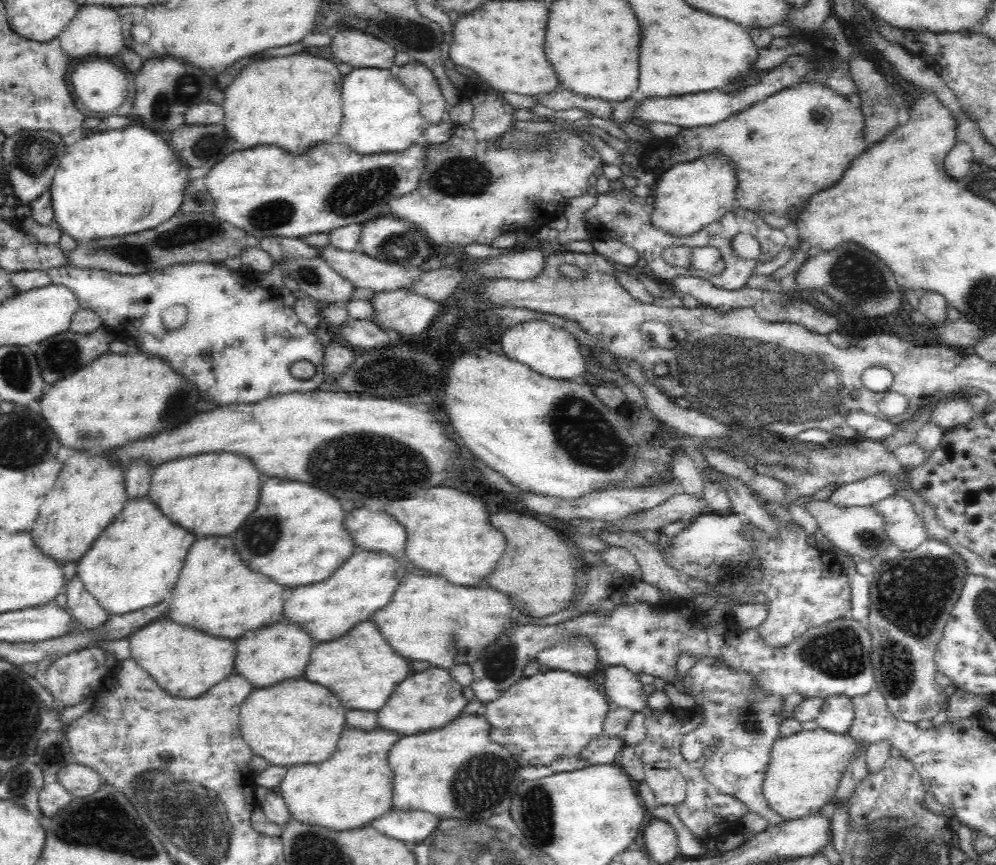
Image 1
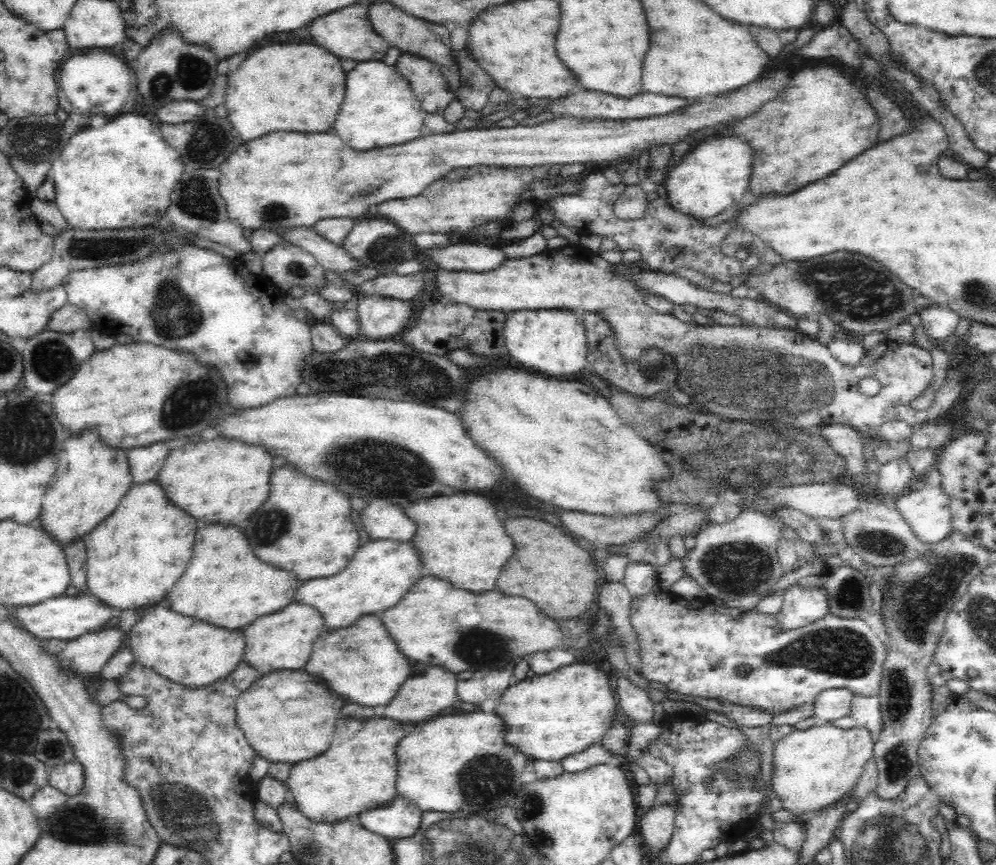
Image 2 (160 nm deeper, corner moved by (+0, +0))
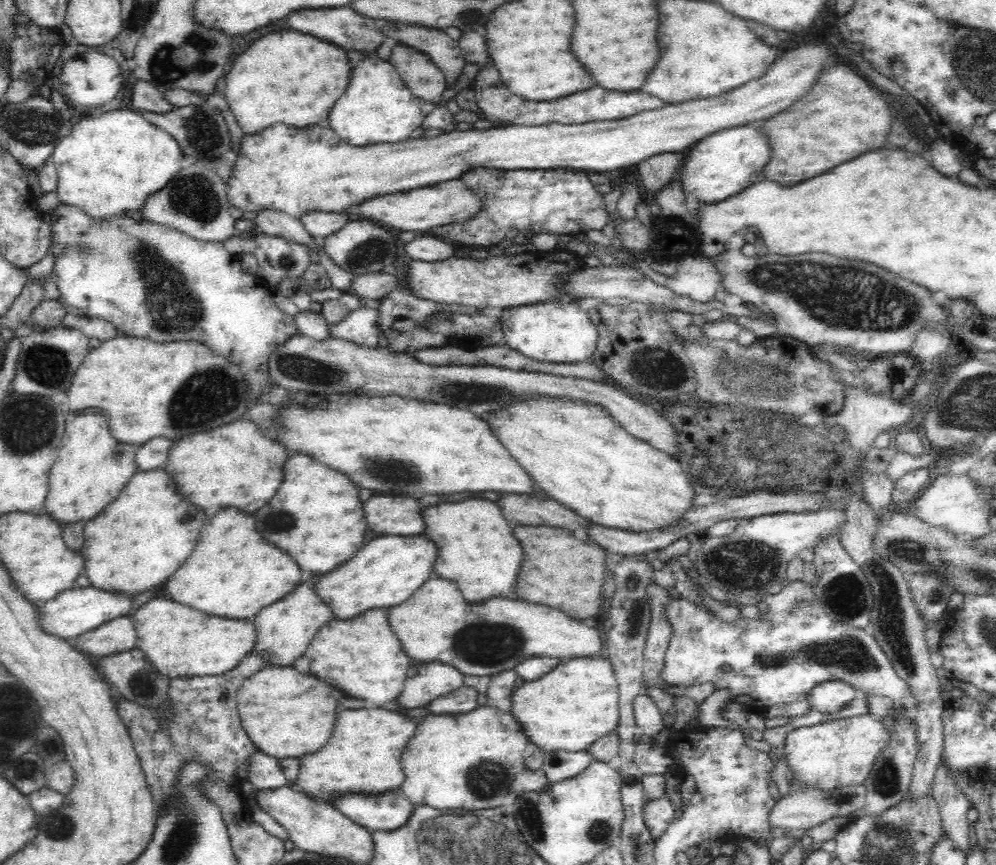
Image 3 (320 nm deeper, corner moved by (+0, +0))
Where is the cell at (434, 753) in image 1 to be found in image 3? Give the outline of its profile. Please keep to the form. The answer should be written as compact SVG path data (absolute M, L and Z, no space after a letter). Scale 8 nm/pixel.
M492 705L476 707L466 713L430 713L419 720L416 732L407 740L401 754L405 777L399 789L412 805L438 811L470 812L500 807L508 794L517 796L512 784L516 775L524 770L524 748L528 742L514 716Z

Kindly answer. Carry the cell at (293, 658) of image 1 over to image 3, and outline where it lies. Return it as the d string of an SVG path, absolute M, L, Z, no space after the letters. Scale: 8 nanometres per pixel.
M317 575L310 580L301 581L299 586L282 600L262 610L252 618L253 628L255 629L255 641L251 652L257 654L265 662L266 666L291 666L304 656L306 648L316 632L324 624L334 619L331 610L322 602L321 598L314 595L314 584Z

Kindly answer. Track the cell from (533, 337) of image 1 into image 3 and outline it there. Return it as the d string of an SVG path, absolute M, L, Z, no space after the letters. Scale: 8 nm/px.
M550 300L534 306L503 309L501 328L506 346L538 363L586 363L597 348L597 329L575 302Z

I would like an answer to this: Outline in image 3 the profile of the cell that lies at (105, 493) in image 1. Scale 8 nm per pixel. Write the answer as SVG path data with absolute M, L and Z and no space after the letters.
M84 410L80 416L69 418L78 420L72 420L65 430L62 448L58 448L58 458L49 472L49 489L43 508L61 528L76 522L86 523L102 514L137 471L136 447L114 440L102 416Z

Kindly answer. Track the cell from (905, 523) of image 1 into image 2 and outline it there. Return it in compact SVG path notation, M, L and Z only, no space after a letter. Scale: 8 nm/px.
M927 486L924 490L900 492L888 498L888 503L906 521L907 527L921 544L931 546L943 536L952 531L950 526L950 511L947 508L949 498L945 498L939 491L939 486Z

